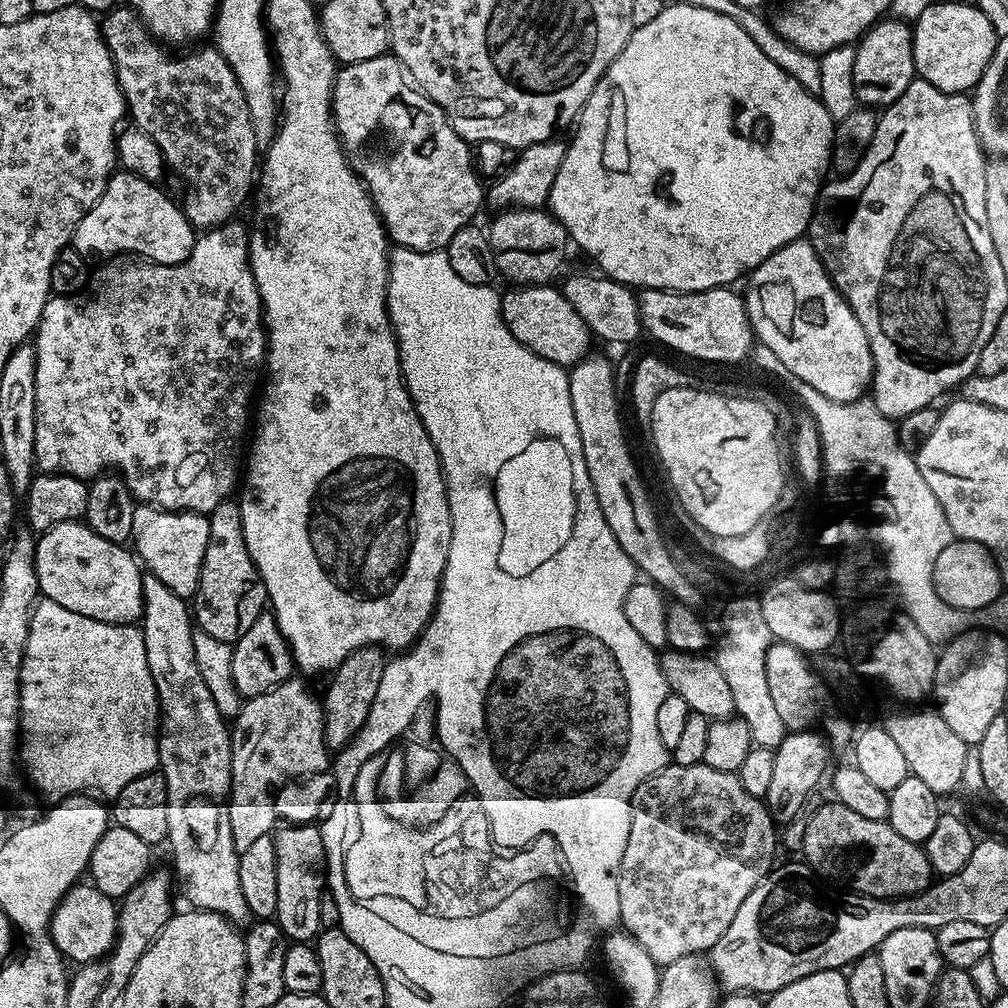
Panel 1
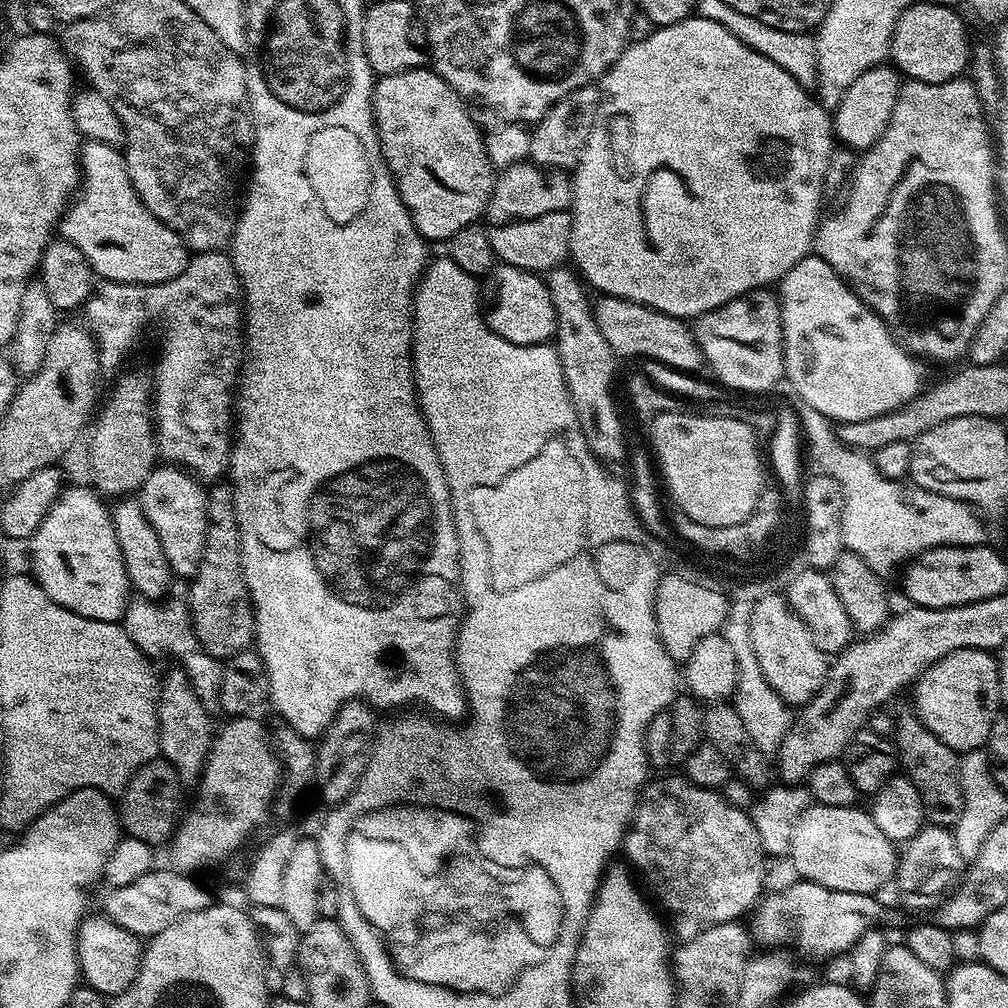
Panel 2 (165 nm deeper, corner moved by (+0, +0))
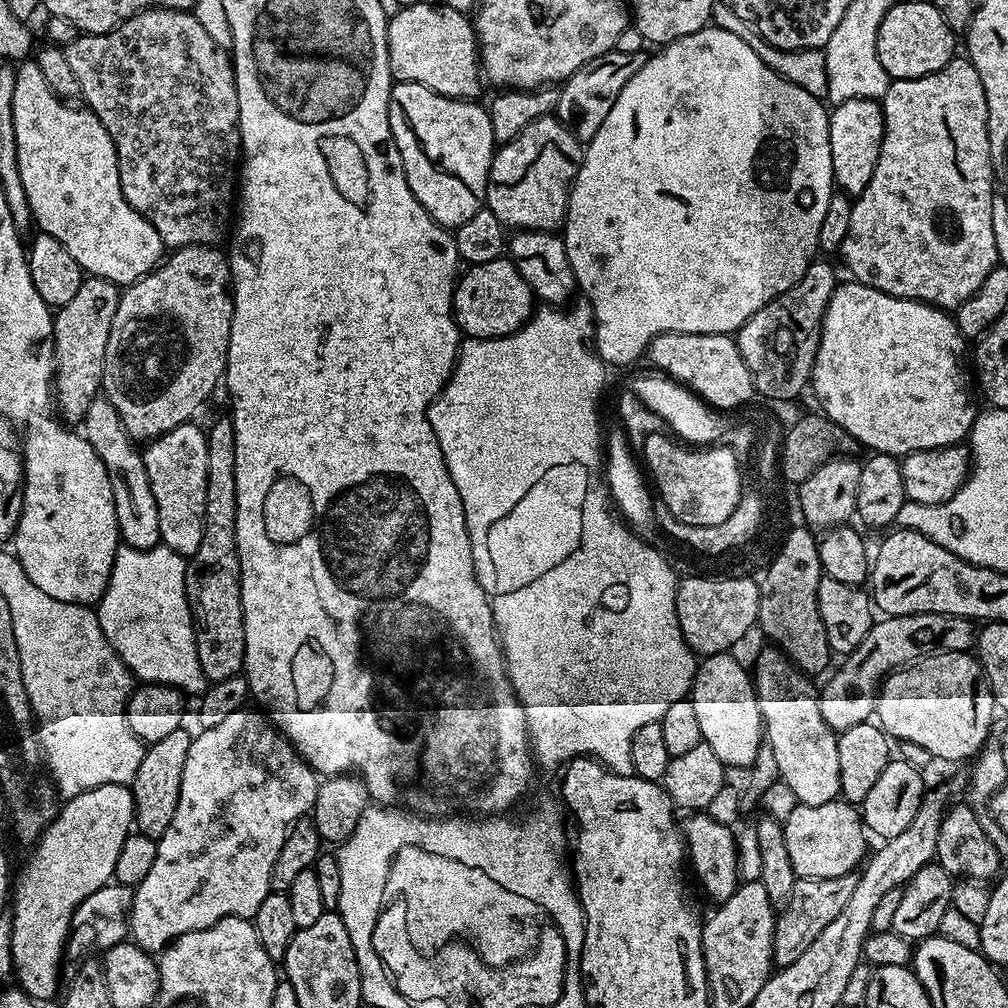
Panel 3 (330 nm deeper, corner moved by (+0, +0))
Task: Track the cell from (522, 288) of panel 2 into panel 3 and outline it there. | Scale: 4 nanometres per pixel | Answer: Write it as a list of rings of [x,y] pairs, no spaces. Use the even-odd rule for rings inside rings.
[[[501,258],[485,264],[473,264],[468,273],[461,275],[452,293],[452,310],[456,327],[465,337],[473,340],[495,340],[512,336],[532,317],[534,293],[532,287],[522,278],[511,259]]]

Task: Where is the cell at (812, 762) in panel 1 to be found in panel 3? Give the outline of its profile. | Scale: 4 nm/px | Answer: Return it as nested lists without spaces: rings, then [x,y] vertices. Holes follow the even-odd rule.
[[[906,614],[877,619],[866,638],[841,659],[844,661],[840,669],[825,682],[824,688],[822,684],[819,689],[820,709],[826,726],[839,734],[850,730],[850,726],[871,721],[876,710],[876,693],[885,676],[938,652],[968,652],[975,645],[977,635],[978,628],[973,621],[954,614]]]

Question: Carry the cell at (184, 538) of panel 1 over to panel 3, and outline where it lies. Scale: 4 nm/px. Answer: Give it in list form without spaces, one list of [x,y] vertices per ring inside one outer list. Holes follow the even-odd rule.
[[[196,422],[178,426],[143,449],[150,490],[158,502],[158,526],[163,544],[179,556],[191,558],[202,542],[206,514],[206,432]]]

